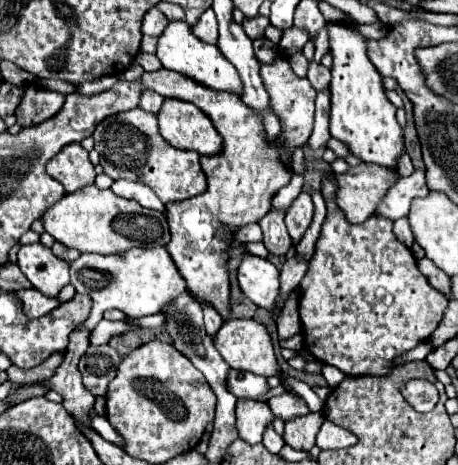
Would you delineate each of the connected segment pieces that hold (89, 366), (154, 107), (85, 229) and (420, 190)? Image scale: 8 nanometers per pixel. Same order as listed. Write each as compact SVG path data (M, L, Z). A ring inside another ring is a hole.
M108 344L90 346L80 358L82 384L94 396L104 396L110 380L116 376L116 368L122 362L122 356Z
M151 90L144 91L140 97L140 108L148 110L152 114L158 114L160 108L162 108L162 104L164 104L164 98Z
M84 186L76 192L64 194L64 198L60 198L54 206L46 208L42 220L44 230L54 236L54 240L80 252L114 254L136 246L166 246L170 242L170 230L164 214L142 208L134 200L120 198L112 194L112 190L100 190L96 186Z
M414 170L412 176L400 178L384 196L384 202L378 204L374 216L388 218L388 220L398 220L402 216L408 216L410 210L410 200L414 196L426 196L430 190L426 186L426 176L424 170Z

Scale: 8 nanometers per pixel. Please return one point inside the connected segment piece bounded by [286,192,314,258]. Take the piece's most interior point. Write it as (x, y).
(299, 215)

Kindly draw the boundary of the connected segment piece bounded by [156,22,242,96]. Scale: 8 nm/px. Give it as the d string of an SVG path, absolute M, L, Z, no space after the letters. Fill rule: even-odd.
M170 22L166 26L162 36L158 38L156 56L160 58L164 68L170 68L182 76L188 76L206 88L224 90L224 92L232 92L232 94L242 96L242 80L240 80L236 68L222 56L222 52L216 46L206 44L206 42L198 40L192 32L188 32L186 22Z

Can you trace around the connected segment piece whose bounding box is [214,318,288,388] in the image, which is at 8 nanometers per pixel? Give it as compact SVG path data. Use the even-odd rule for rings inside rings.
M252 318L224 322L224 326L214 336L214 346L222 354L222 358L228 362L230 368L246 370L246 372L252 372L252 374L262 374L266 378L268 376L276 376L276 378L280 378L282 386L288 388L288 384L282 378L280 366L276 362L276 356L274 356L274 350L272 350L272 342L270 342L270 334L260 322L256 322Z

